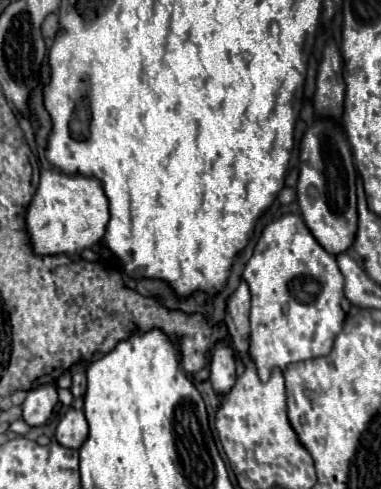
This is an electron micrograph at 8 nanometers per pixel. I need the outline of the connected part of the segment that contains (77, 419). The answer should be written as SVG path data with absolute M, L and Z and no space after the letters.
M69 408L57 426L57 432L55 432L57 442L65 448L79 450L87 440L87 436L89 436L89 426L87 426L85 414L81 410Z

